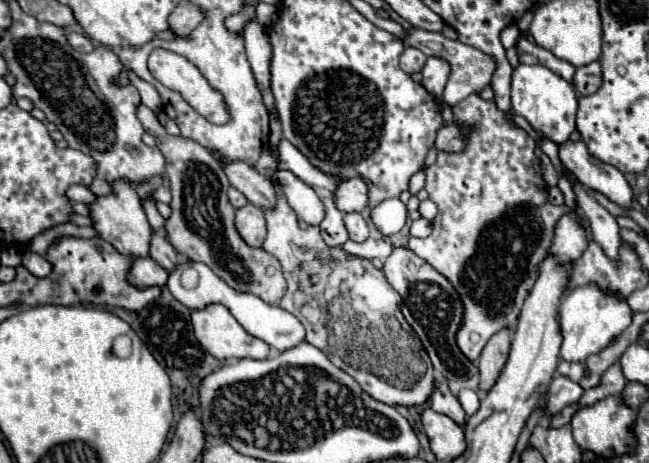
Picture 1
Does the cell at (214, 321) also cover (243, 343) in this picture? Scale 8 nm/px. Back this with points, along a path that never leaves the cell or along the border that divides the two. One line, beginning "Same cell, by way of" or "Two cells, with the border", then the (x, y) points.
Same cell, by way of (227, 334)

